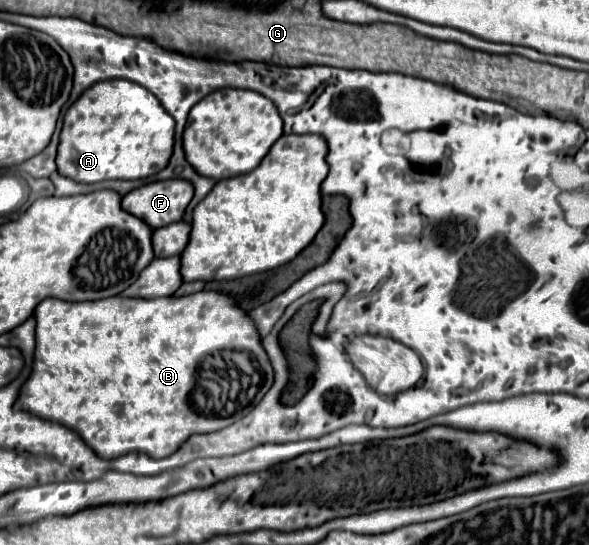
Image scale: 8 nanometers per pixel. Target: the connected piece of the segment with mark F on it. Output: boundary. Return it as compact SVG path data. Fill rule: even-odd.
M182 178L158 180L128 192L122 198L122 208L142 218L152 228L178 222L194 196L194 186Z

